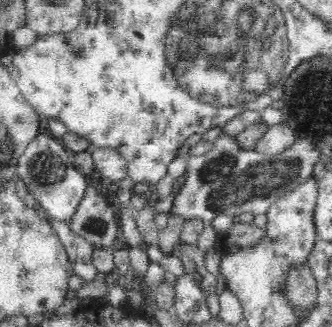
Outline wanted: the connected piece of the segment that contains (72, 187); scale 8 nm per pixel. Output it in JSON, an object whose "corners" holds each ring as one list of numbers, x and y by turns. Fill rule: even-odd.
{"corners":[[37,133,18,158,16,174,26,180,30,192,37,197,43,209,55,222,68,223,73,220,88,187,87,176,73,165,72,156,73,152,64,146,60,138,50,133]]}

